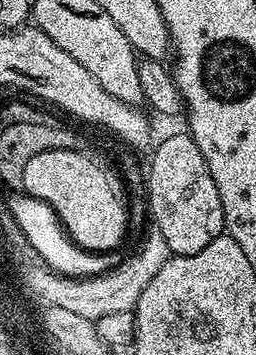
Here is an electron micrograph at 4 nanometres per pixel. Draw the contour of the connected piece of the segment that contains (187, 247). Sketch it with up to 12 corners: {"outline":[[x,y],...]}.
{"outline":[[184,131],[147,164],[147,212],[175,256],[225,232],[215,178]]}

